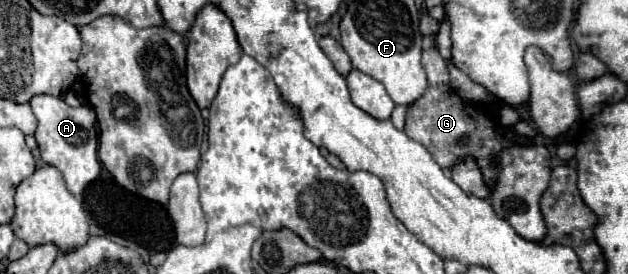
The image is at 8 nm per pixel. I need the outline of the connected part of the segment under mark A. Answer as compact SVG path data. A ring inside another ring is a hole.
M37 95L31 99L29 105L39 123L35 131L35 139L39 143L41 159L63 173L67 189L73 195L83 193L101 173L101 161L97 157L99 135L95 129L95 121L97 121L95 111L89 105L69 107L63 101L63 97L51 97L51 95Z

